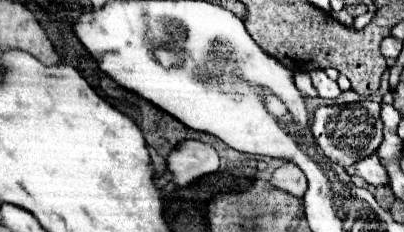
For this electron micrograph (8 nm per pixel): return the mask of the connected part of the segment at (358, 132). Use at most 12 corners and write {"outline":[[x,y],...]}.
{"outline":[[380,103],[318,107],[312,133],[342,167],[382,141]]}

